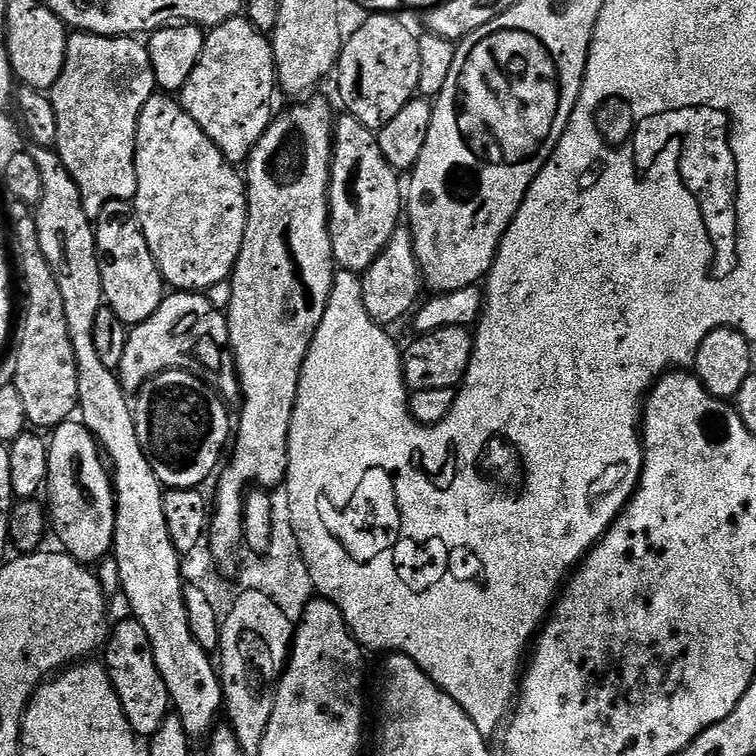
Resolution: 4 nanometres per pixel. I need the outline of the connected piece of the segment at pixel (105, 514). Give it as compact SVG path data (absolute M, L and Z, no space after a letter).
M65 422L51 429L52 438L47 441L49 468L46 504L50 509L51 531L53 528L57 538L60 539L59 547L81 564L92 566L95 565L95 560L100 560L107 552L109 555L113 551L112 540L116 536L116 489L100 445L89 434L87 428L83 426L71 428L72 426L71 423Z

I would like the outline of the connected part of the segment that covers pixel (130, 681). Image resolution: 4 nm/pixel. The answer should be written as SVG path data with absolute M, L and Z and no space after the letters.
M127 619L117 628L115 625L111 629L102 663L108 669L110 682L122 702L126 722L130 722L137 737L151 738L162 726L162 722L166 722L172 708L172 699L166 690L166 682L162 682L162 674L158 674L158 662L154 662L154 654L150 646L150 638L146 638L146 630L142 630L136 619Z

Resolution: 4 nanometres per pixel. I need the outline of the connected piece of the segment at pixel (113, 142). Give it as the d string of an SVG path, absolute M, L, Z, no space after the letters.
M72 32L58 82L50 90L54 114L58 114L58 138L55 151L59 152L66 170L74 178L82 198L82 210L95 221L102 210L115 200L136 199L136 131L142 106L157 91L154 66L147 47L130 36L95 36Z

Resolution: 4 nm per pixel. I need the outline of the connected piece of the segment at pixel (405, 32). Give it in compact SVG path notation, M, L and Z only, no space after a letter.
M372 14L367 17L369 20L365 22L364 25L361 26L360 29L357 30L356 33L353 34L353 36L349 35L347 39L345 39L344 46L340 50L340 61L336 63L336 67L334 69L334 81L336 80L336 88L338 91L340 91L340 100L342 103L344 103L344 109L343 111L347 113L349 116L353 116L354 118L358 118L358 122L362 122L364 125L366 125L368 128L371 128L373 130L379 130L382 126L386 126L386 122L390 122L390 118L394 118L394 114L398 114L398 110L402 110L402 106L406 106L411 100L414 99L414 97L417 95L419 86L420 86L420 55L418 54L418 46L420 45L417 33L412 33L410 29L407 28L406 25L403 24L403 19L397 18L395 15L392 14Z

